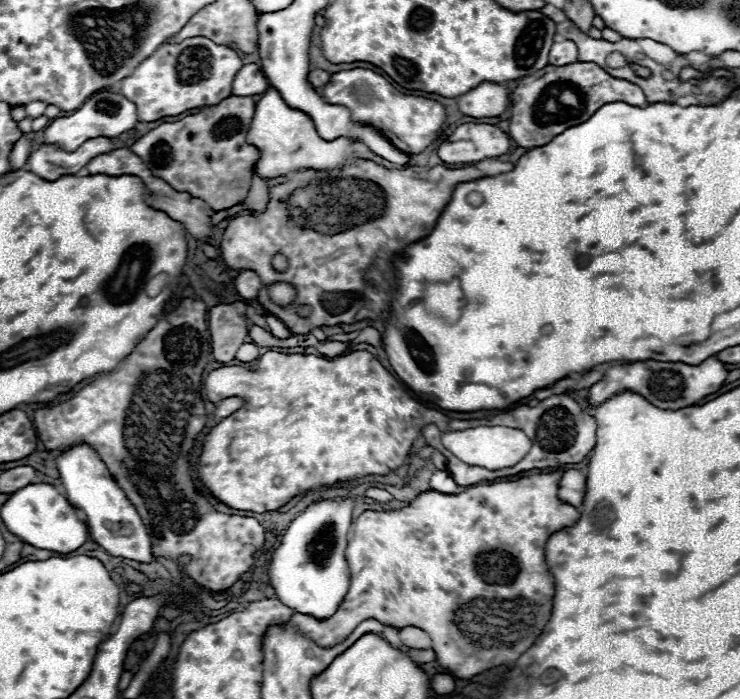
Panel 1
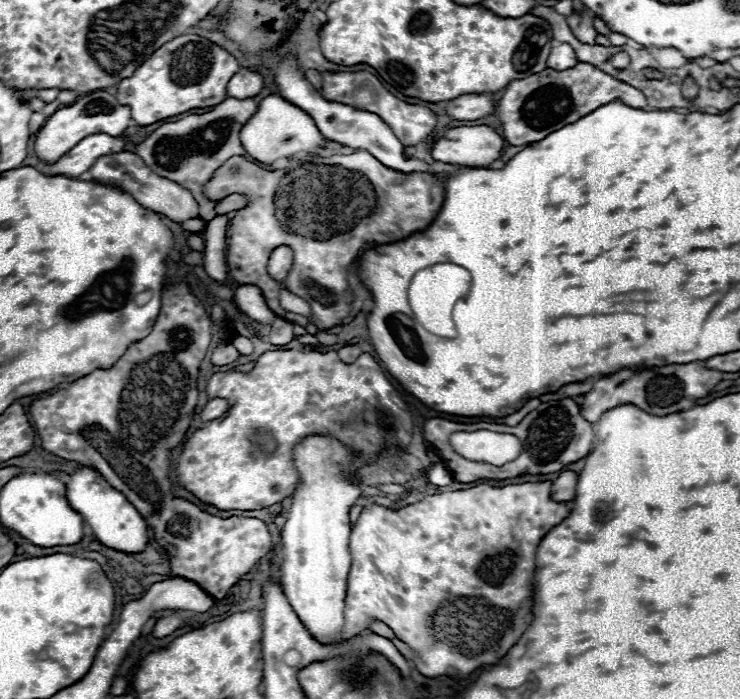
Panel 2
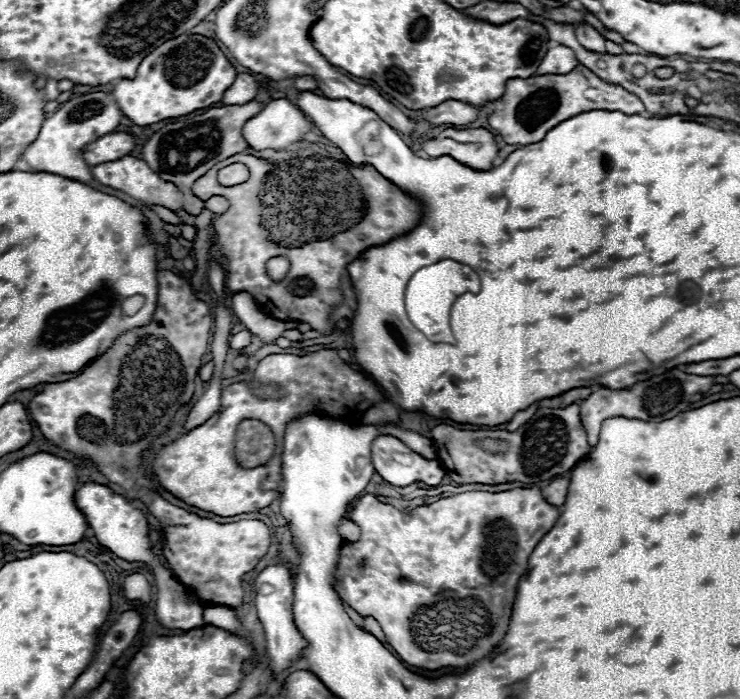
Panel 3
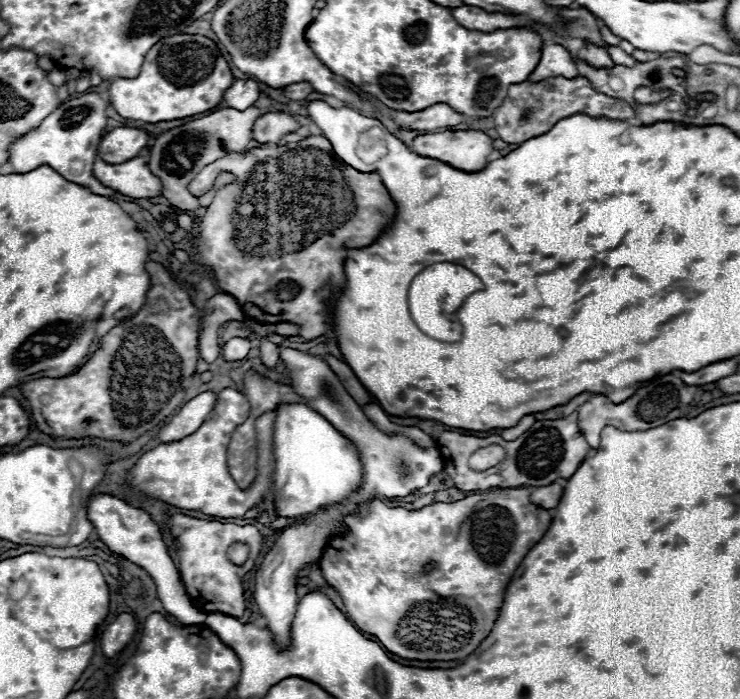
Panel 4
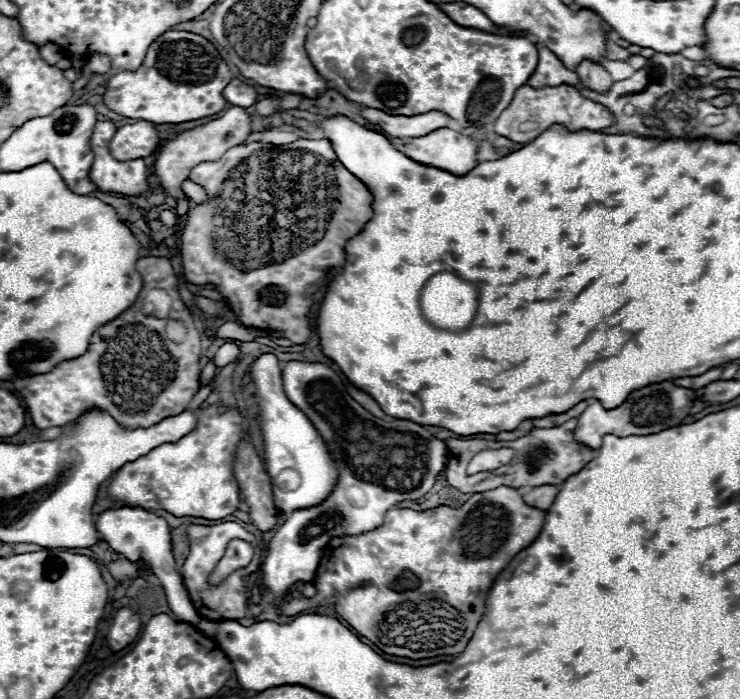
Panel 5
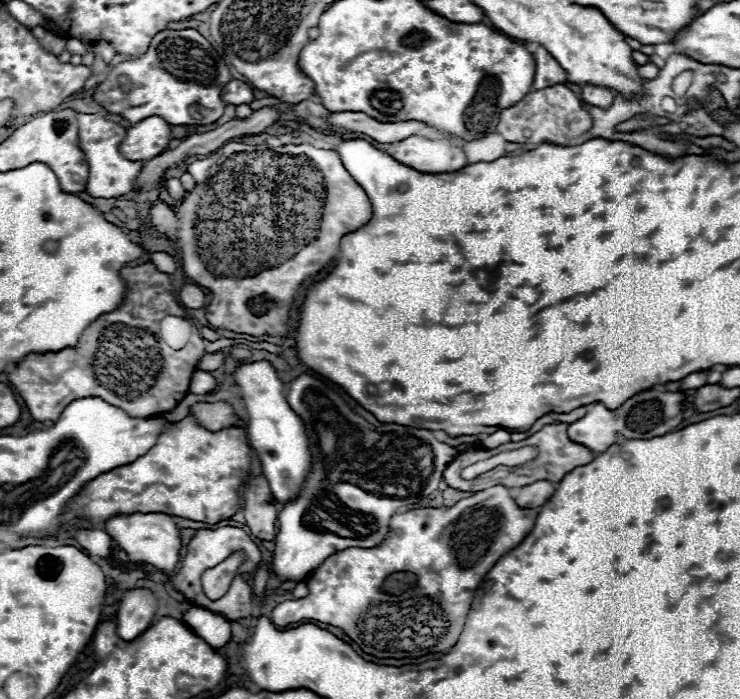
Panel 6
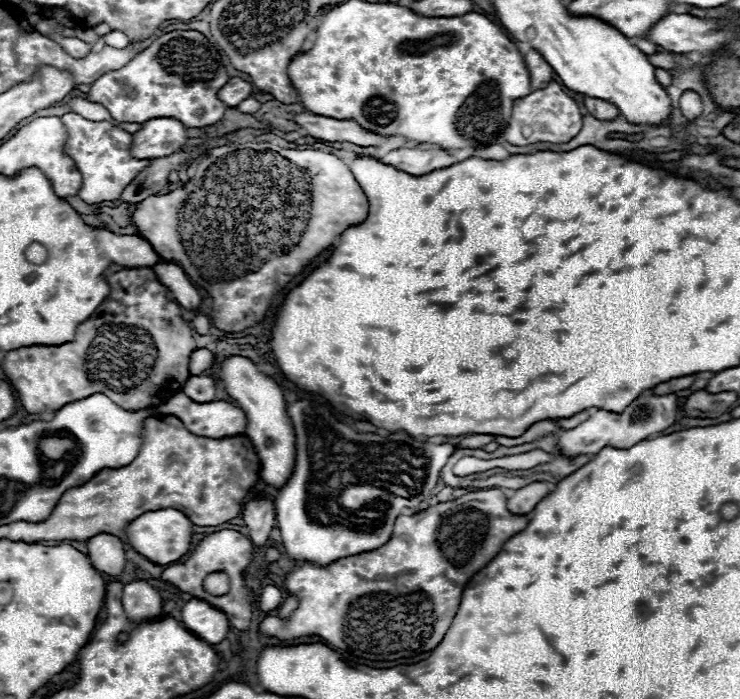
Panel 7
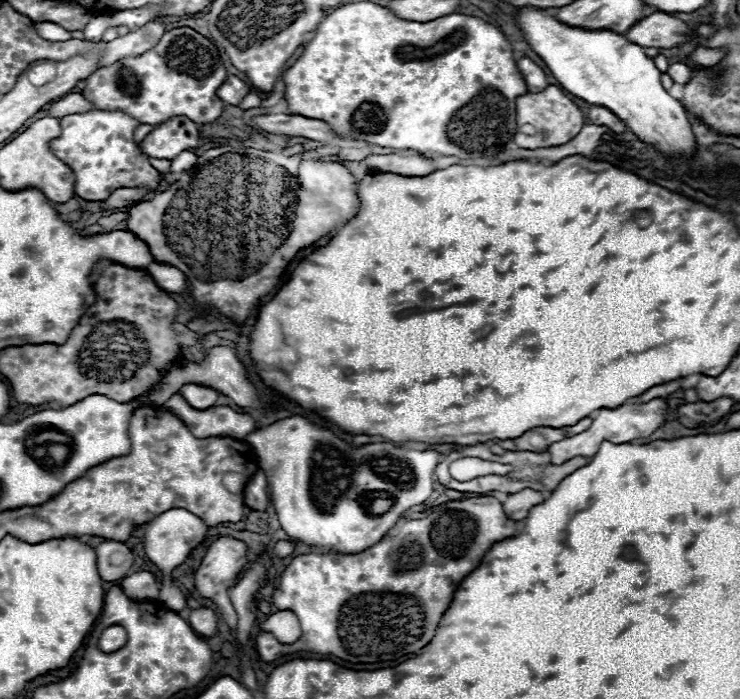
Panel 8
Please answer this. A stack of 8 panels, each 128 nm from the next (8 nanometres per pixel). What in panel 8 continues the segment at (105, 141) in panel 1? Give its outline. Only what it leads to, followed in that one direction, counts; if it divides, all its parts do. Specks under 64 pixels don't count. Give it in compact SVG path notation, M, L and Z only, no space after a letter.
M180 116L154 126L154 130L142 140L140 148L148 156L172 160L180 152L196 148L198 140L200 140L198 126L192 120Z

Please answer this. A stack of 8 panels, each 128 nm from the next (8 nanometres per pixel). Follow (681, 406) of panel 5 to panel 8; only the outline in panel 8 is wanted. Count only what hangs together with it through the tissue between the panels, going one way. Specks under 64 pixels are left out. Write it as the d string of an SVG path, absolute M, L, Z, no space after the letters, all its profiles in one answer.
M654 398L646 404L630 404L630 406L620 406L616 410L608 410L608 408L602 408L598 412L598 416L594 418L592 426L586 430L586 432L580 432L576 436L570 436L570 438L564 438L560 442L554 442L548 452L550 452L550 462L552 464L562 464L564 460L570 460L572 456L588 456L592 458L600 444L604 440L610 440L614 444L626 444L626 442L632 442L636 438L646 438L650 436L660 424L666 422L666 410L668 410L668 404L662 400L662 398Z

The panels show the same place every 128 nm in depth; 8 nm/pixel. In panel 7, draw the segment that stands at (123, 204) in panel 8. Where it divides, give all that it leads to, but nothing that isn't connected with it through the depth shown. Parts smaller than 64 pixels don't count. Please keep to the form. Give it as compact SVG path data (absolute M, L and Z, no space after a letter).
M198 146L174 152L174 154L166 156L166 158L154 158L154 160L150 160L150 166L146 170L142 170L132 180L132 184L128 184L128 188L124 188L124 192L120 194L118 200L126 202L126 204L138 204L138 202L142 202L148 196L158 194L168 184L168 172L174 170L180 162L184 162L184 160L188 162L190 156L192 156L192 152L196 148Z

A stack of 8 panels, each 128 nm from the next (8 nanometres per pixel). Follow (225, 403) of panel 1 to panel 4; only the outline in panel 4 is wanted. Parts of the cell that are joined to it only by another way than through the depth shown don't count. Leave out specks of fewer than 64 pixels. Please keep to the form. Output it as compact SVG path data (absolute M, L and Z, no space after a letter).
M214 392L198 394L188 404L184 404L184 408L156 434L156 440L160 444L162 442L166 444L166 442L182 440L184 436L190 436L208 418L214 404L216 404L216 394Z

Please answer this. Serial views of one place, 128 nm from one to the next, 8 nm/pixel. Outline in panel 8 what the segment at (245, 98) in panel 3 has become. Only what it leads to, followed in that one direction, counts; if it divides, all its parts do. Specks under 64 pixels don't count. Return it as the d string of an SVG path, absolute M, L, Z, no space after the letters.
M228 74L228 78L224 80L224 84L216 90L218 98L224 100L224 102L228 102L228 104L232 104L232 106L238 106L240 100L248 92L250 92L250 86L244 80L240 80L238 76L232 76L232 74Z

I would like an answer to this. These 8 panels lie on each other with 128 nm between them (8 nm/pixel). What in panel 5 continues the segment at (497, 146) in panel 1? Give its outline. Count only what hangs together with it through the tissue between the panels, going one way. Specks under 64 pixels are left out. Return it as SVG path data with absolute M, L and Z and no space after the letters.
M440 128L440 130L434 130L434 132L426 134L426 136L410 138L404 144L398 146L400 152L404 152L408 158L416 160L418 164L428 164L432 168L444 168L446 172L452 172L452 174L466 174L466 172L470 172L482 160L482 156L488 156L488 152L492 148L494 148L492 142L480 140L478 142L478 152L476 152L476 142L474 140L470 140L468 136L462 136L460 132L454 132L450 128Z

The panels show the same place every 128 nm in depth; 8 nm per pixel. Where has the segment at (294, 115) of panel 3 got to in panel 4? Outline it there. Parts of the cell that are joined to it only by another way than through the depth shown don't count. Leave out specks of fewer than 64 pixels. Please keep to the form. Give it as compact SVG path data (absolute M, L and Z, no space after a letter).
M268 112L260 116L252 126L252 138L258 142L278 142L284 134L294 132L298 128L296 120L290 114Z

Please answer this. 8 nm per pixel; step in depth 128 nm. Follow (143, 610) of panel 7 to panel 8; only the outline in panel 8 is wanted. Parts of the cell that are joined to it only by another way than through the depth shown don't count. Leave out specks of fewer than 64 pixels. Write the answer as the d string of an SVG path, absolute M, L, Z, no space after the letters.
M136 572L132 576L127 576L122 582L122 590L126 596L136 596L138 600L142 600L144 596L150 596L152 600L158 598L158 584L156 584L156 578L152 572Z

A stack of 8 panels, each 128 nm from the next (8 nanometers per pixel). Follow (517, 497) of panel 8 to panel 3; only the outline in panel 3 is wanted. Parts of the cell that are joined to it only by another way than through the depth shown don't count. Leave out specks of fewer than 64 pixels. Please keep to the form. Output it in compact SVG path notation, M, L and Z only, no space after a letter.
M556 478L556 480L552 480L546 488L542 488L544 500L548 500L548 504L552 504L552 506L562 506L566 502L568 484L570 484L568 478Z

